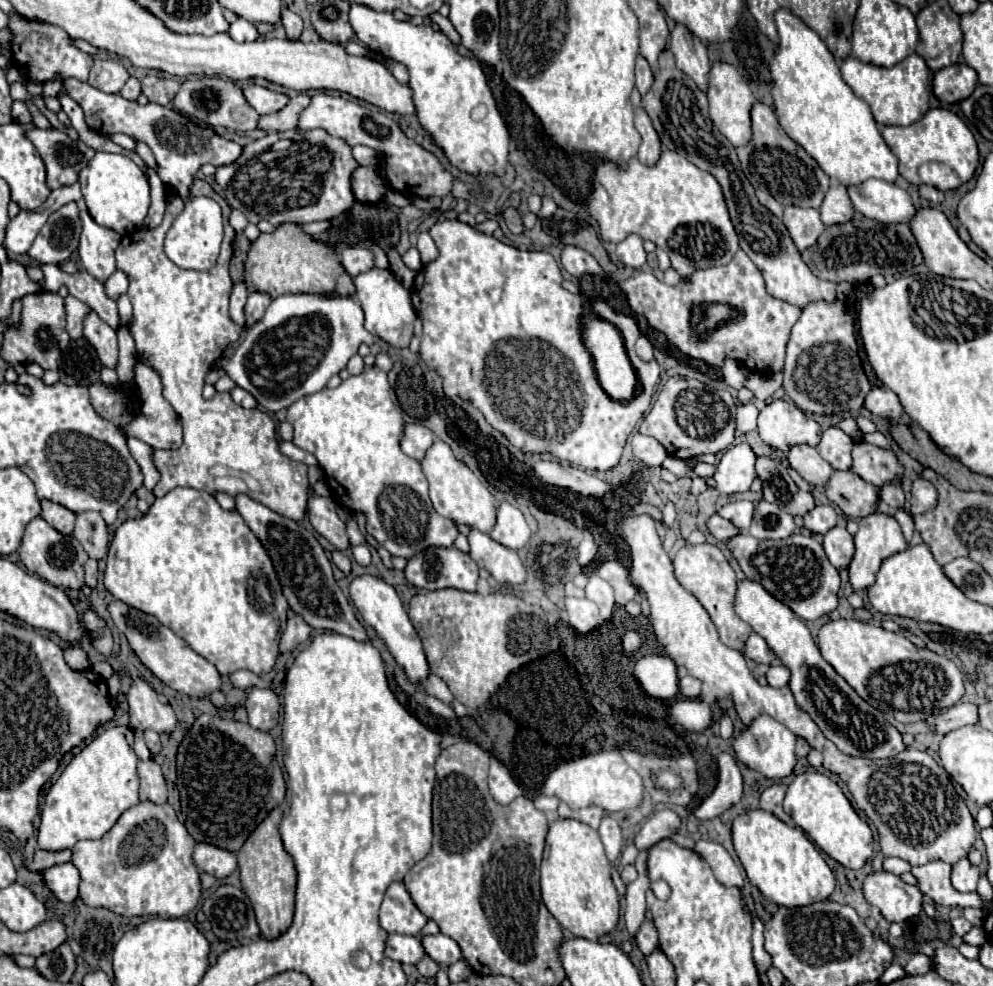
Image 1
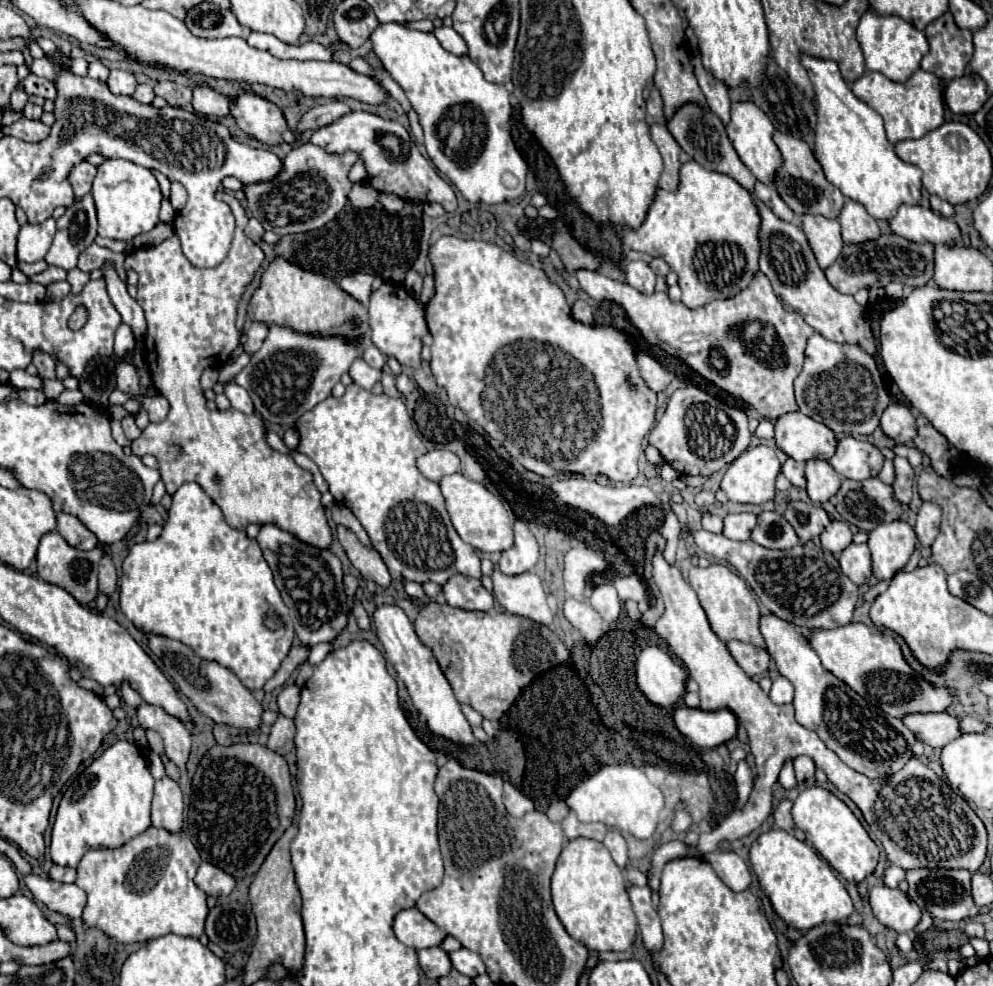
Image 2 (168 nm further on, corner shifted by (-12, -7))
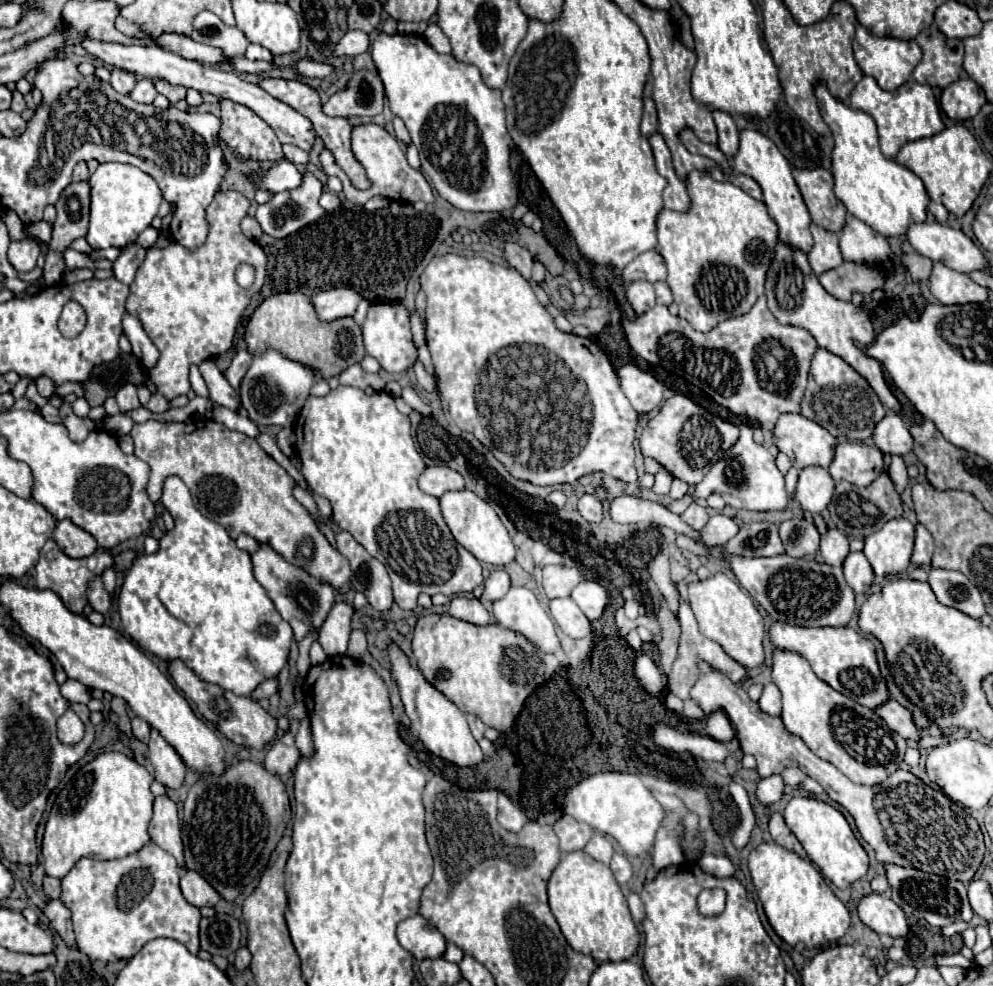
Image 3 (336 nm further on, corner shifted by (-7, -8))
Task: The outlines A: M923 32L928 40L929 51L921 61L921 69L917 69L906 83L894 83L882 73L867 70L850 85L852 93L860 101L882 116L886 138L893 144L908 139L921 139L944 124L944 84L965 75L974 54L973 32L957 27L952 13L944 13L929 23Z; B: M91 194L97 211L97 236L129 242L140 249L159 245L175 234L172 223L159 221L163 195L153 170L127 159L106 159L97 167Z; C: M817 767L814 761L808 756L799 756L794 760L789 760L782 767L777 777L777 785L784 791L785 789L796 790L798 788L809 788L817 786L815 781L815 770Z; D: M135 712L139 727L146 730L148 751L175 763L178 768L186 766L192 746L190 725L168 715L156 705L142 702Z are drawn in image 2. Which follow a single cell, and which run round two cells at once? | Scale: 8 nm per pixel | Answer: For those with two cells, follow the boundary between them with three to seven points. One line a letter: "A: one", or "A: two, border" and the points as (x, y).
A: two, border (921, 67), (923, 70), (934, 74), (944, 83)
B: two, border (159, 222), (149, 230), (136, 235), (129, 242)
C: two, border (793, 760), (793, 773), (798, 787)
D: two, border (146, 730), (155, 730), (160, 735), (164, 756)

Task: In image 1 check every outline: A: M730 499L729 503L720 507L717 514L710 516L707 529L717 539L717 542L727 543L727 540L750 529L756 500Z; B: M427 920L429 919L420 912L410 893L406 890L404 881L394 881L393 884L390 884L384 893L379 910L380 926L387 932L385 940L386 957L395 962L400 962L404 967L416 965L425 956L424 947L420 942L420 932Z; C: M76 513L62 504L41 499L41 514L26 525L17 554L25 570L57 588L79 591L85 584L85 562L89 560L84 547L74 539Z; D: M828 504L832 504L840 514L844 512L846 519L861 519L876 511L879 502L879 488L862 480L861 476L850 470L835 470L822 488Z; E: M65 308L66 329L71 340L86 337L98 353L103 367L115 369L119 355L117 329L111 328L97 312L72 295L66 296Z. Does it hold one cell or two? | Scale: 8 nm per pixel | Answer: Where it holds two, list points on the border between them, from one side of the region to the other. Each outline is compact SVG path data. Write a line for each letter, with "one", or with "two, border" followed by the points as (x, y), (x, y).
A: two, border (717, 514), (728, 519), (741, 530)
B: two, border (387, 934), (396, 932), (419, 936)
C: two, border (39, 516), (43, 517), (61, 533), (72, 535)
D: one
E: two, border (91, 309), (82, 319), (83, 336)

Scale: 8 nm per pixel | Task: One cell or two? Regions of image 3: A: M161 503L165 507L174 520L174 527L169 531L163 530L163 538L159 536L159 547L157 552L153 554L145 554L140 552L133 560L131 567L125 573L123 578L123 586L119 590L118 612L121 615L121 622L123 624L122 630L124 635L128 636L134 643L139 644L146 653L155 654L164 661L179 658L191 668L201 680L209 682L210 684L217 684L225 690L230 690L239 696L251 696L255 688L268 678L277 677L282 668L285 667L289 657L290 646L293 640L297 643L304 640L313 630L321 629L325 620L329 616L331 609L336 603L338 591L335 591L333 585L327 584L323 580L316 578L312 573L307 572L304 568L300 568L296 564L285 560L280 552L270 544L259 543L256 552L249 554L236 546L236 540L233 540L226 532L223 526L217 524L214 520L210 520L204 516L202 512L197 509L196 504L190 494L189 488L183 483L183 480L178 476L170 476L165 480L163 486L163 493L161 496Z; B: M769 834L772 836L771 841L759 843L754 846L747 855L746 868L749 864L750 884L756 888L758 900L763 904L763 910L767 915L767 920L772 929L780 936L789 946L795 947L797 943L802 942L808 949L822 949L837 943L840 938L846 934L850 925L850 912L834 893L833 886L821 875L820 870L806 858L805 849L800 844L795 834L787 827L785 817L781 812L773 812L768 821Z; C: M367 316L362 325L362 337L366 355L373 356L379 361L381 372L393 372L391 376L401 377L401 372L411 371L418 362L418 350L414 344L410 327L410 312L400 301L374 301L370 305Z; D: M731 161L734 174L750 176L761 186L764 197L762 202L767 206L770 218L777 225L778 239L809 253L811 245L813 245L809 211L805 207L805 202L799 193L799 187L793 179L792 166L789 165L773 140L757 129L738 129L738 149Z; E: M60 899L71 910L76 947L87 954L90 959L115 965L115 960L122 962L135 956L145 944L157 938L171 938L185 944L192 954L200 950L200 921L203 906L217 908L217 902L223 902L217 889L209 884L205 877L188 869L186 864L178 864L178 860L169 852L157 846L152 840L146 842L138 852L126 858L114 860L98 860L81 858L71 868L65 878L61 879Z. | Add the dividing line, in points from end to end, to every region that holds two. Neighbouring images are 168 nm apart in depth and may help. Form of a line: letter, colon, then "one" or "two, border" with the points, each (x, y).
A: two, border (252, 554), (250, 556), (252, 572), (267, 593), (276, 611), (289, 624), (294, 638)
B: two, border (771, 840), (788, 848), (805, 857)
C: one
D: one
E: two, border (188, 869), (180, 878), (180, 891), (190, 903), (199, 909)

